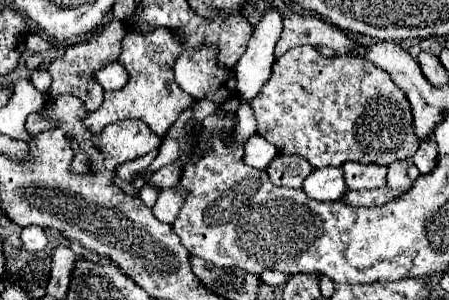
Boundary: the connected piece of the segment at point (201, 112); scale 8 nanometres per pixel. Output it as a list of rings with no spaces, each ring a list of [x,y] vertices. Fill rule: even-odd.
[[[208,101],[208,103],[196,103],[196,105],[192,107],[192,111],[194,111],[194,119],[196,119],[196,121],[202,121],[204,117],[216,113],[216,107],[214,107],[214,103]]]

